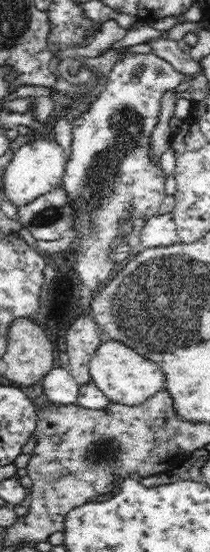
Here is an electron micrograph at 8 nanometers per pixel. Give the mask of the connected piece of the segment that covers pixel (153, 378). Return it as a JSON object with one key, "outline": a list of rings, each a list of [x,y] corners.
{"outline":[[[109,340],[99,345],[89,362],[89,374],[91,382],[105,393],[111,403],[135,406],[143,404],[144,400],[164,390],[165,373],[159,365],[116,340]]]}

